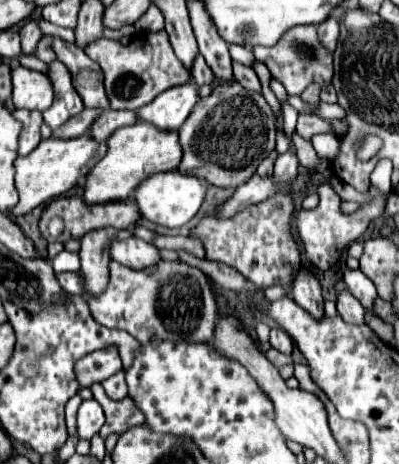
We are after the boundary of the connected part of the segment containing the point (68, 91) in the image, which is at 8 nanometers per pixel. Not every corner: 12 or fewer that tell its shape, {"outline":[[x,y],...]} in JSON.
{"outline":[[61,61],[47,73],[57,101],[43,111],[43,123],[55,131],[81,113],[79,93]]}

